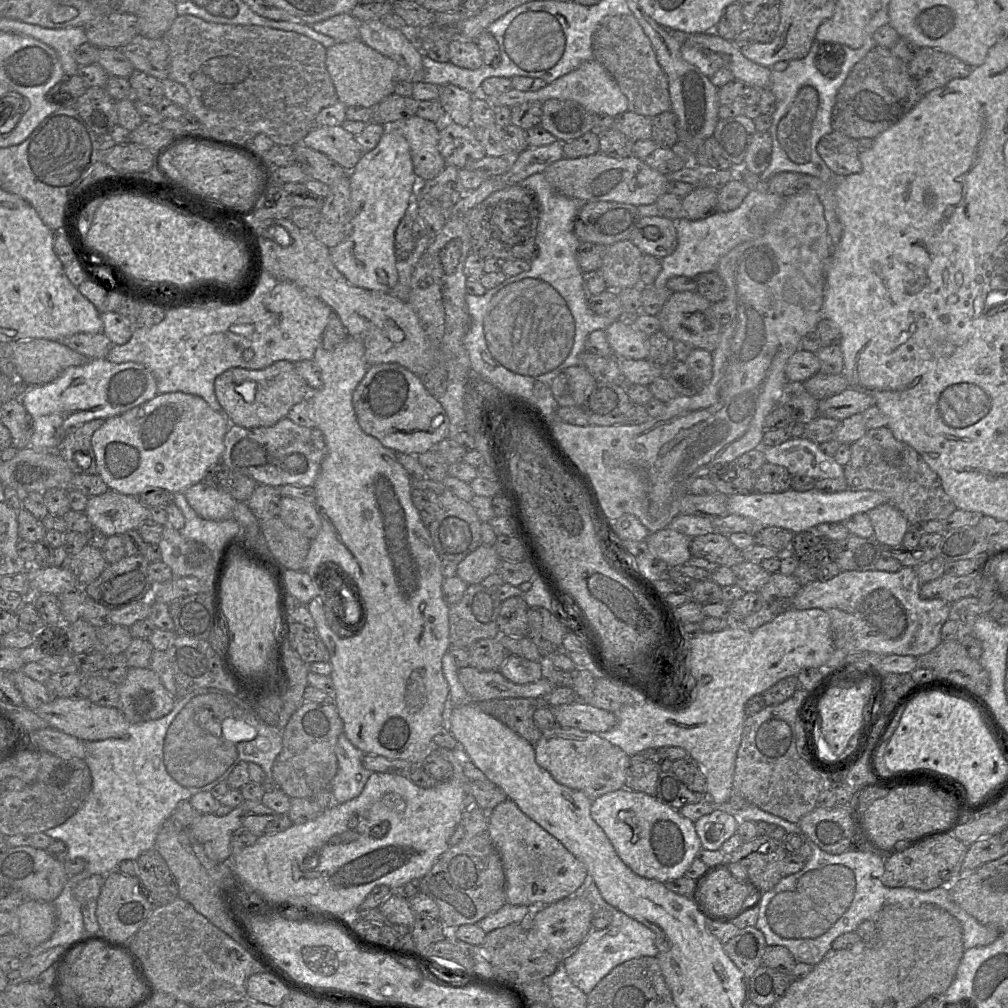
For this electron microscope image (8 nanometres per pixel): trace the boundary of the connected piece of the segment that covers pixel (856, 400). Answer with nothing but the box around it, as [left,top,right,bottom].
[819,389,874,420]

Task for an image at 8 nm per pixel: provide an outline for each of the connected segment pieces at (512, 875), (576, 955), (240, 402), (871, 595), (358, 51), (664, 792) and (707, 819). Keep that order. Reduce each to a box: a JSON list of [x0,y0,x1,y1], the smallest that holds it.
[[489,798,586,905],[563,882,658,995],[214,360,310,428],[792,566,951,657],[326,39,402,108],[656,770,707,810],[694,810,739,850]]

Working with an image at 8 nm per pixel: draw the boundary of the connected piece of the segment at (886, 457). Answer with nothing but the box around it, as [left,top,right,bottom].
[843,426,957,523]

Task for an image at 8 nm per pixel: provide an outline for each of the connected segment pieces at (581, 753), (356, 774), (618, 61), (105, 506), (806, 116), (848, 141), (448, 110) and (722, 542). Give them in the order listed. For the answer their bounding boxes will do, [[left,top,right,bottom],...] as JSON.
[[534,727,630,799],[330,733,369,804],[592,14,671,118],[84,489,150,537],[778,86,819,164],[817,131,862,177],[439,84,474,127],[690,532,744,568]]

